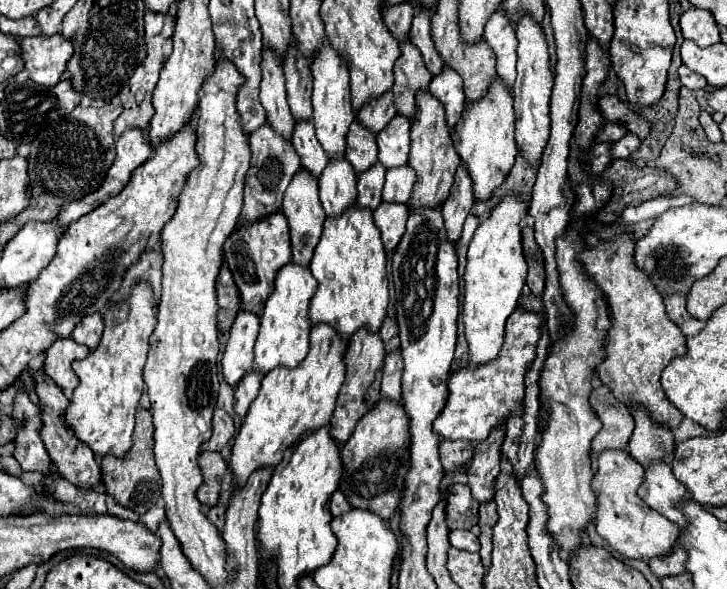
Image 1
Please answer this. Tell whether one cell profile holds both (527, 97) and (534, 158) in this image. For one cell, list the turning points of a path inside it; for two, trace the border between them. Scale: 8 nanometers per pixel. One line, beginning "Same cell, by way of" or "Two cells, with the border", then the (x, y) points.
Same cell, by way of (530, 137), (534, 152)

